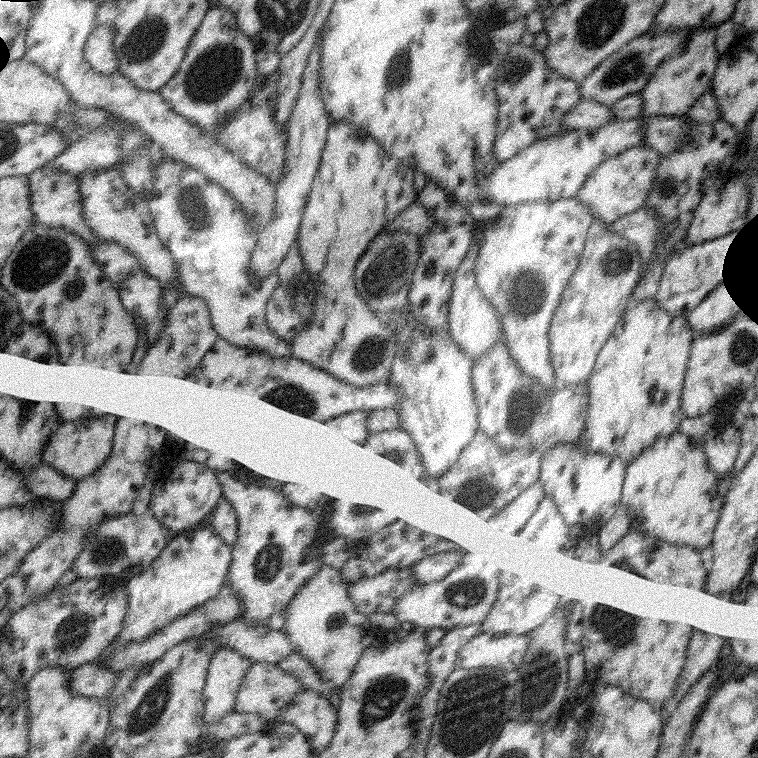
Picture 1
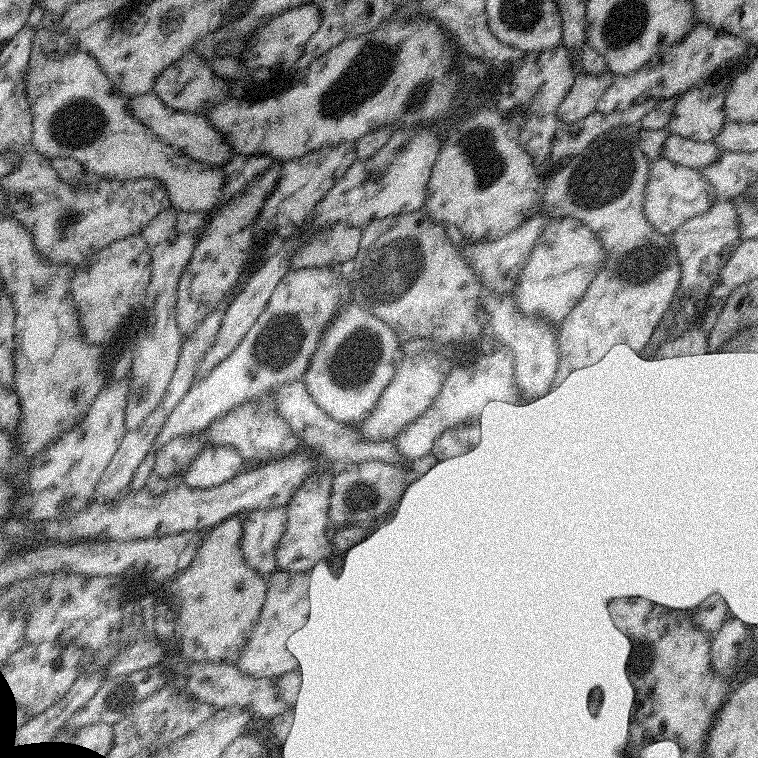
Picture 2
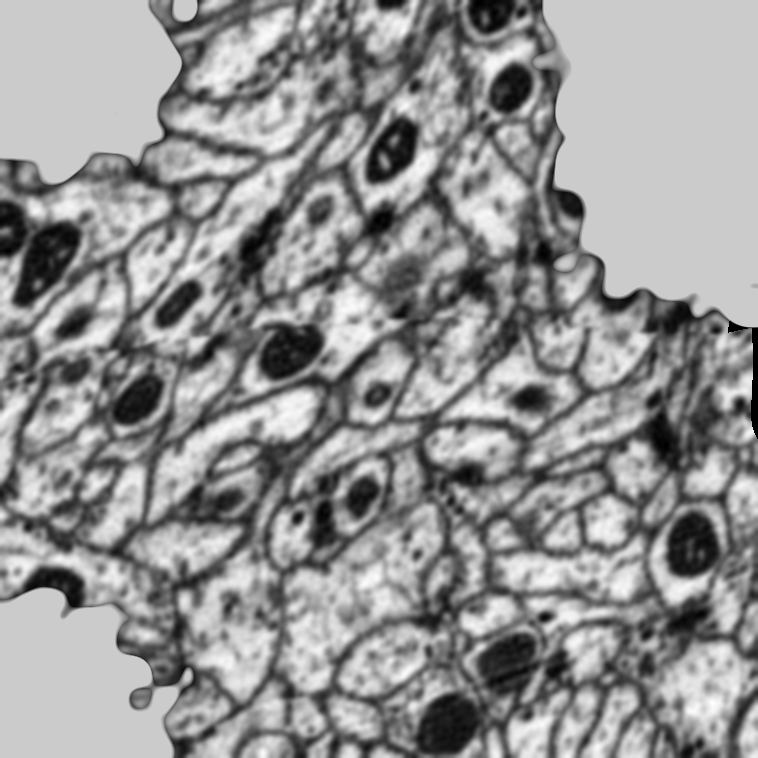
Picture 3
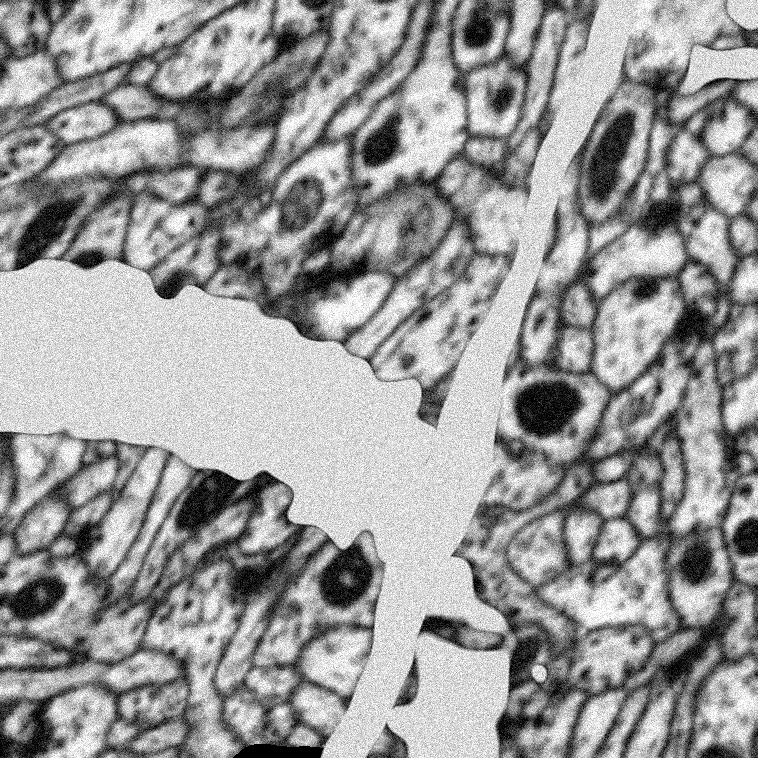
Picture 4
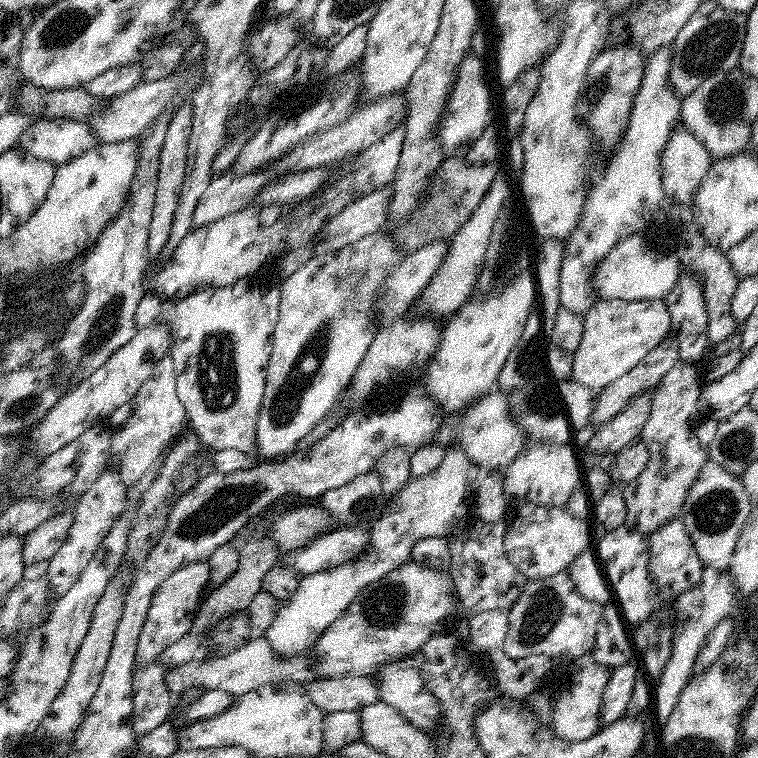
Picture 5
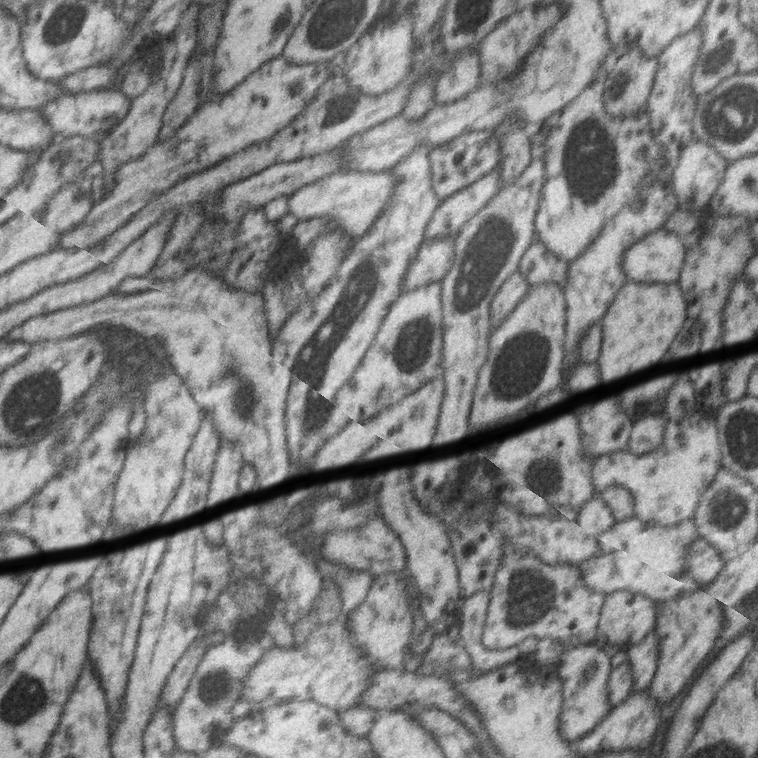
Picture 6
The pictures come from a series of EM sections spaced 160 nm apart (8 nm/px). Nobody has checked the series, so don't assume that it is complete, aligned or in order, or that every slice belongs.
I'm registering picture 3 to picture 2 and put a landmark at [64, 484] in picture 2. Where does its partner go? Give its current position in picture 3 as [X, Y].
[58, 468]

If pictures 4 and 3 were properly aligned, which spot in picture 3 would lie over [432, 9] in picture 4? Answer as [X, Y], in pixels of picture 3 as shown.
[438, 6]

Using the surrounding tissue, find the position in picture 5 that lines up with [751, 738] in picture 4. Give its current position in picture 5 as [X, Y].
[724, 724]

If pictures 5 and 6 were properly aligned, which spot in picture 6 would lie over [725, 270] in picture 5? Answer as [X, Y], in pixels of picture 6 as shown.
[726, 252]

